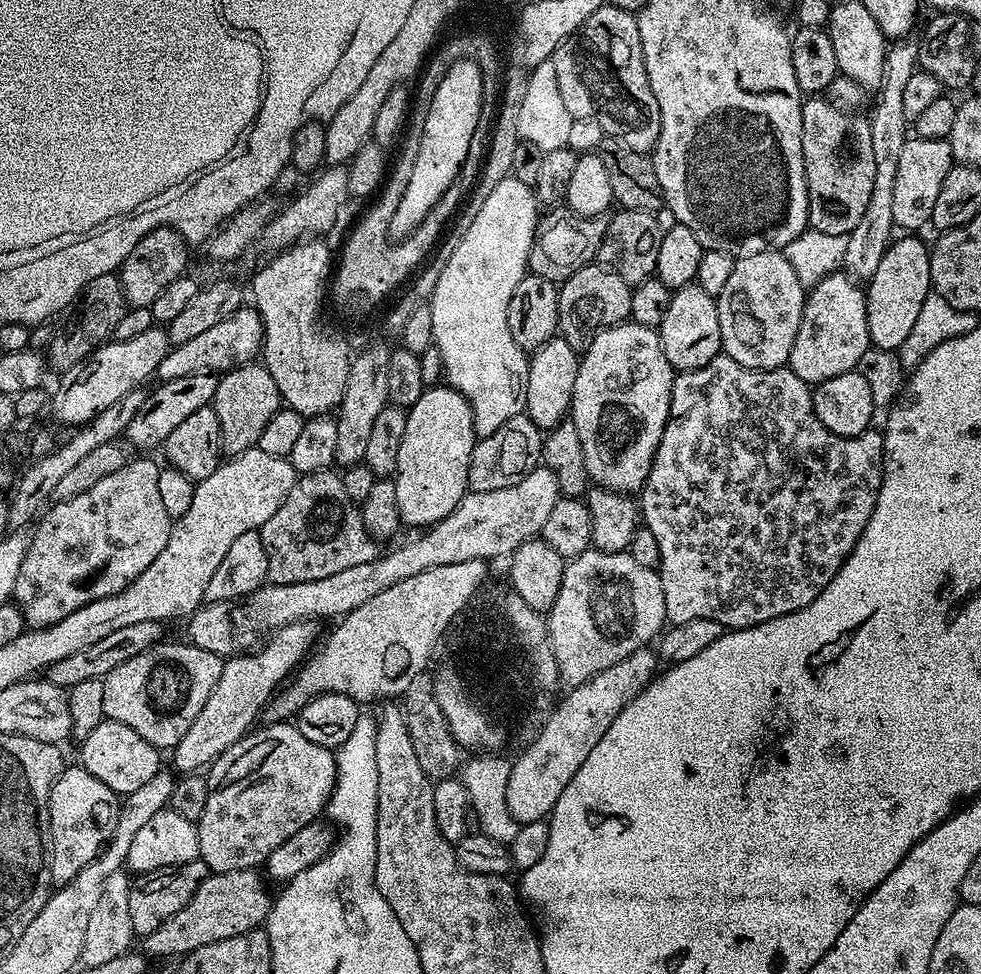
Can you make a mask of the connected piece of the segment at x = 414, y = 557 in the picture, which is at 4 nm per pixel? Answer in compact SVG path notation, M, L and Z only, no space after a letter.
M543 466L536 467L529 476L522 478L522 482L514 482L514 486L502 486L502 490L485 492L469 490L465 492L462 502L458 502L458 506L454 506L454 510L450 510L450 514L442 518L442 522L413 535L416 536L413 540L406 541L401 548L394 549L386 556L382 554L375 560L362 562L362 566L349 566L347 570L342 570L342 574L330 574L330 578L318 578L318 582L294 582L293 584L268 582L263 588L254 590L239 600L205 603L187 617L187 639L194 646L202 650L210 650L210 654L218 654L222 658L243 656L249 652L255 652L273 632L278 631L282 626L299 620L323 622L327 616L342 618L358 610L358 606L370 602L370 598L382 594L382 590L390 590L390 586L403 582L405 578L414 578L414 574L422 574L422 570L434 570L434 566L454 566L454 562L471 560L492 562L495 556L511 557L512 551L522 546L522 542L539 537L542 526L546 526L546 518L550 510L554 510L554 502L558 502L560 498L558 478L549 468Z

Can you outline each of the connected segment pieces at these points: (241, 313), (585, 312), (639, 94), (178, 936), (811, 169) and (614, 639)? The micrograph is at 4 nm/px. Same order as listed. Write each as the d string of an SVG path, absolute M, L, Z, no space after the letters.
M241 306L238 311L223 319L222 322L210 326L205 333L171 347L166 358L159 363L156 371L157 379L166 382L184 378L187 374L192 373L226 373L230 369L251 363L263 347L263 338L264 324L261 322L260 313L255 307Z
M599 262L582 266L572 277L559 285L558 314L560 315L559 335L578 354L585 352L594 342L598 332L611 328L614 324L623 324L630 317L630 298L633 285L626 283L614 270Z
M605 2L597 12L590 14L590 18L586 18L586 22L573 36L567 36L564 39L564 43L560 45L560 49L557 50L551 61L558 74L558 94L562 94L562 102L566 102L566 110L570 110L570 114L574 118L594 118L594 122L598 122L598 126L602 126L605 137L618 140L635 152L651 153L652 149L656 147L660 133L660 111L658 110L658 98L654 98L654 90L650 90L650 82L646 78L646 66L642 58L642 42L638 34L638 22L633 13L622 10L610 2Z
M255 868L212 872L206 878L206 882L202 882L198 890L194 890L194 898L190 898L190 902L186 902L186 906L182 906L178 914L166 918L166 922L162 922L158 930L143 937L143 951L149 957L183 958L188 953L198 950L198 946L210 946L210 942L222 942L222 938L234 938L238 934L246 934L261 927L268 919L269 910L272 909L273 897L268 896L267 886L269 887L265 877Z
M808 98L802 103L802 162L808 187L808 227L822 234L847 236L858 226L870 193L874 190L874 149L870 143L871 119L859 116L859 111L845 110L828 98Z
M583 552L577 560L565 563L562 574L562 590L554 598L554 606L546 613L548 637L558 662L561 681L565 685L585 684L594 674L610 670L622 658L634 654L640 648L647 648L659 637L666 627L666 598L662 594L660 573L655 568L641 566L626 552Z

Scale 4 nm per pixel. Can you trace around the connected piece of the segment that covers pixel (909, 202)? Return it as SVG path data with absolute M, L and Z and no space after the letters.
M916 136L910 138L902 146L902 154L898 157L898 174L894 174L894 199L890 210L894 210L894 225L900 230L920 230L923 224L927 225L934 214L934 201L942 190L942 182L946 182L946 174L951 170L954 161L950 142L948 140L935 140Z

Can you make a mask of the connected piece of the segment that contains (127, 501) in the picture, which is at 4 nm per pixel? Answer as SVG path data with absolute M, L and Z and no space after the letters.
M129 459L128 463L122 466L122 470L114 470L114 474L110 474L107 478L102 478L102 482L97 482L92 489L86 490L86 494L78 494L78 498L70 498L69 500L53 503L43 513L42 519L35 525L35 528L37 527L36 533L34 531L31 533L28 549L26 550L26 558L22 558L22 570L18 570L18 582L12 591L15 603L24 609L25 625L33 628L45 628L62 618L66 618L66 614L74 614L74 610L86 606L91 600L101 600L107 596L118 594L126 586L132 584L134 578L138 574L142 574L142 571L146 570L147 566L154 562L155 558L158 558L158 555L166 548L166 543L169 542L174 523L173 517L170 517L166 513L166 509L162 507L162 501L158 495L158 474L160 469L161 465L159 463L155 464L152 460Z

